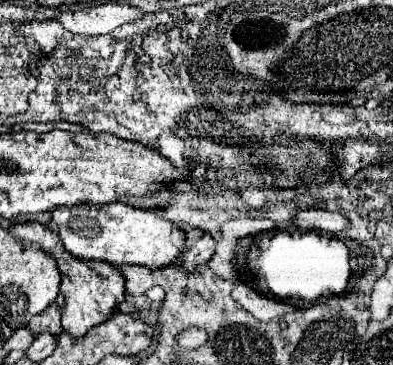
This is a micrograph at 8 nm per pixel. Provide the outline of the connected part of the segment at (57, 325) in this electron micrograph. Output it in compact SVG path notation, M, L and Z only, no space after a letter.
M59 295L43 313L31 317L29 321L29 329L39 335L43 331L49 331L53 335L59 335L63 329L61 329L61 311L63 311L63 305L65 305L65 299L63 295Z

